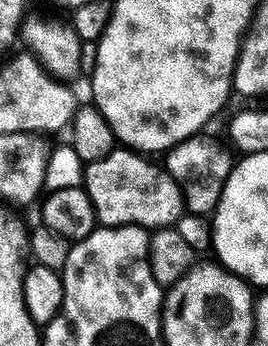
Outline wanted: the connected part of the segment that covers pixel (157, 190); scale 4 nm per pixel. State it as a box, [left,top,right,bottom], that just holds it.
[82,146,184,230]

